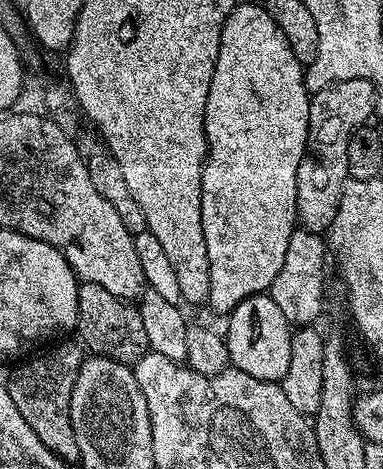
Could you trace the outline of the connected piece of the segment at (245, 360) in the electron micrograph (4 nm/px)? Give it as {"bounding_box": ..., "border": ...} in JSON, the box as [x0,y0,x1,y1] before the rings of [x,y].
{"bounding_box":[225,294,292,381],"border":[[[269,294],[245,298],[229,314],[225,339],[231,355],[231,364],[245,374],[262,380],[282,381],[285,370],[289,370],[289,350],[291,349],[292,325],[287,323],[285,314],[273,302]]]}

